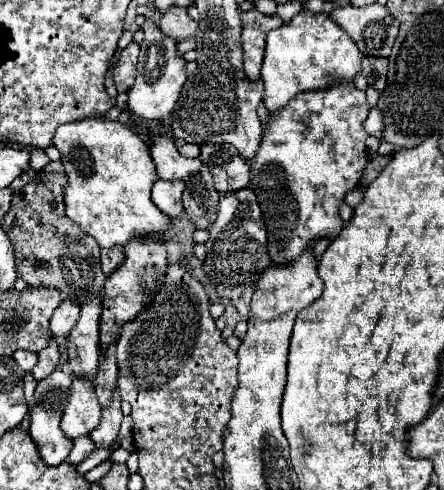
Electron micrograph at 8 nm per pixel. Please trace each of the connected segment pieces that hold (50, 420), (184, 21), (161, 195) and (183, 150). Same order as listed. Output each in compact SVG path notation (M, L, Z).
M60 362L48 378L44 378L36 384L36 392L34 392L36 406L30 410L30 438L34 440L34 444L40 452L40 458L48 466L62 464L64 458L72 450L72 442L66 440L62 430L60 430L60 420L62 420L62 414L64 414L64 404L68 404L68 392L70 392L70 386L72 386L72 378L74 376L66 370L66 364Z
M184 8L168 10L160 20L160 30L164 36L172 36L176 42L184 38L192 38L198 32L198 22L194 22Z
M158 180L152 188L152 202L170 218L178 218L184 212L182 190L184 190L182 180L172 180L172 182Z
M174 140L174 142L176 142L176 148L182 156L186 156L186 158L198 158L200 156L200 148L196 144L188 144L184 140Z

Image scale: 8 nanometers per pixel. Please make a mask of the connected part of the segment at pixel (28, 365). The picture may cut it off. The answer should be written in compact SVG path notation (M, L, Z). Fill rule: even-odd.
M18 350L18 352L14 352L14 356L12 356L18 364L20 364L20 368L22 370L32 370L34 368L34 364L38 362L38 356L36 356L36 352L28 352L28 350Z

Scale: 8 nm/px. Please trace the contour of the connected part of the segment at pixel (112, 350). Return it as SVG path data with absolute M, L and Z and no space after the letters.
M110 344L106 350L104 360L100 362L100 372L96 376L96 396L100 400L100 406L106 408L114 396L118 384L118 364L116 364L116 344Z

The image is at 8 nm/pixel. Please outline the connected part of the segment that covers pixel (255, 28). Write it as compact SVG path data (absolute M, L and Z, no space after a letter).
M258 10L240 12L242 20L242 50L244 50L244 72L250 80L260 78L260 66L264 60L266 34L282 26L278 14L264 16Z

